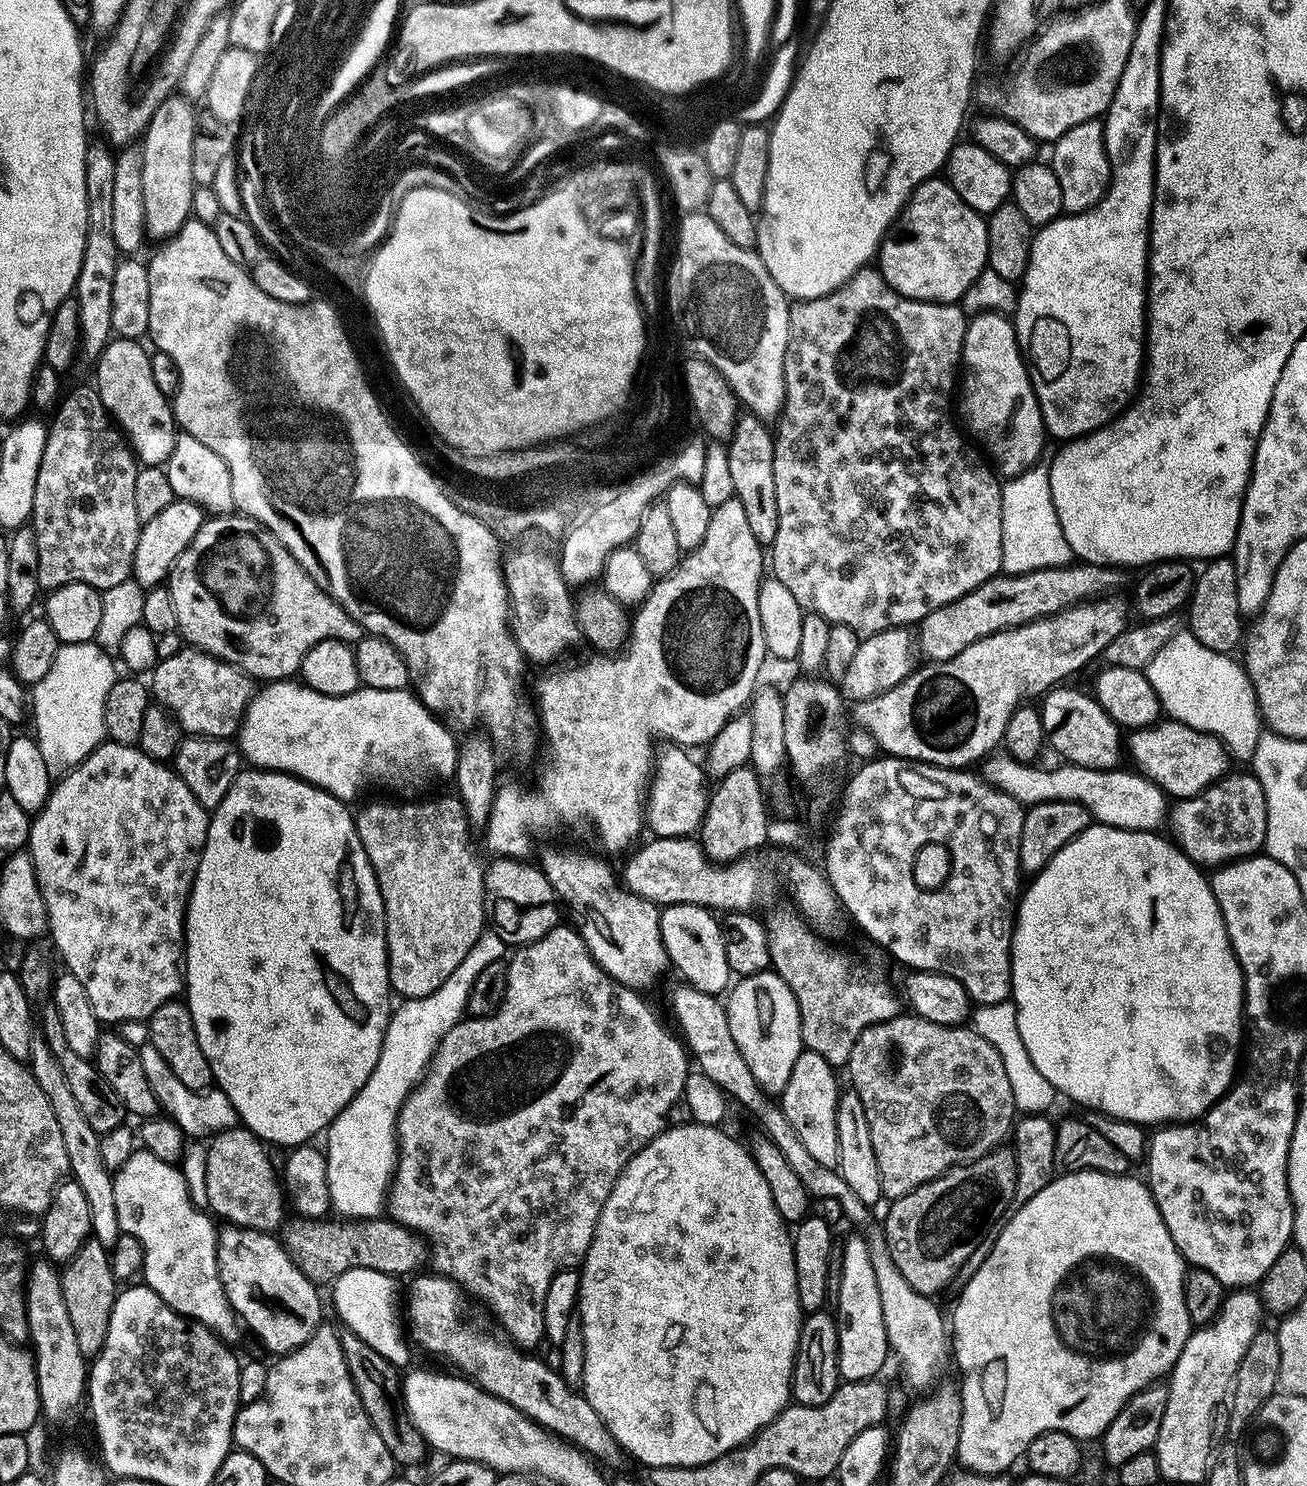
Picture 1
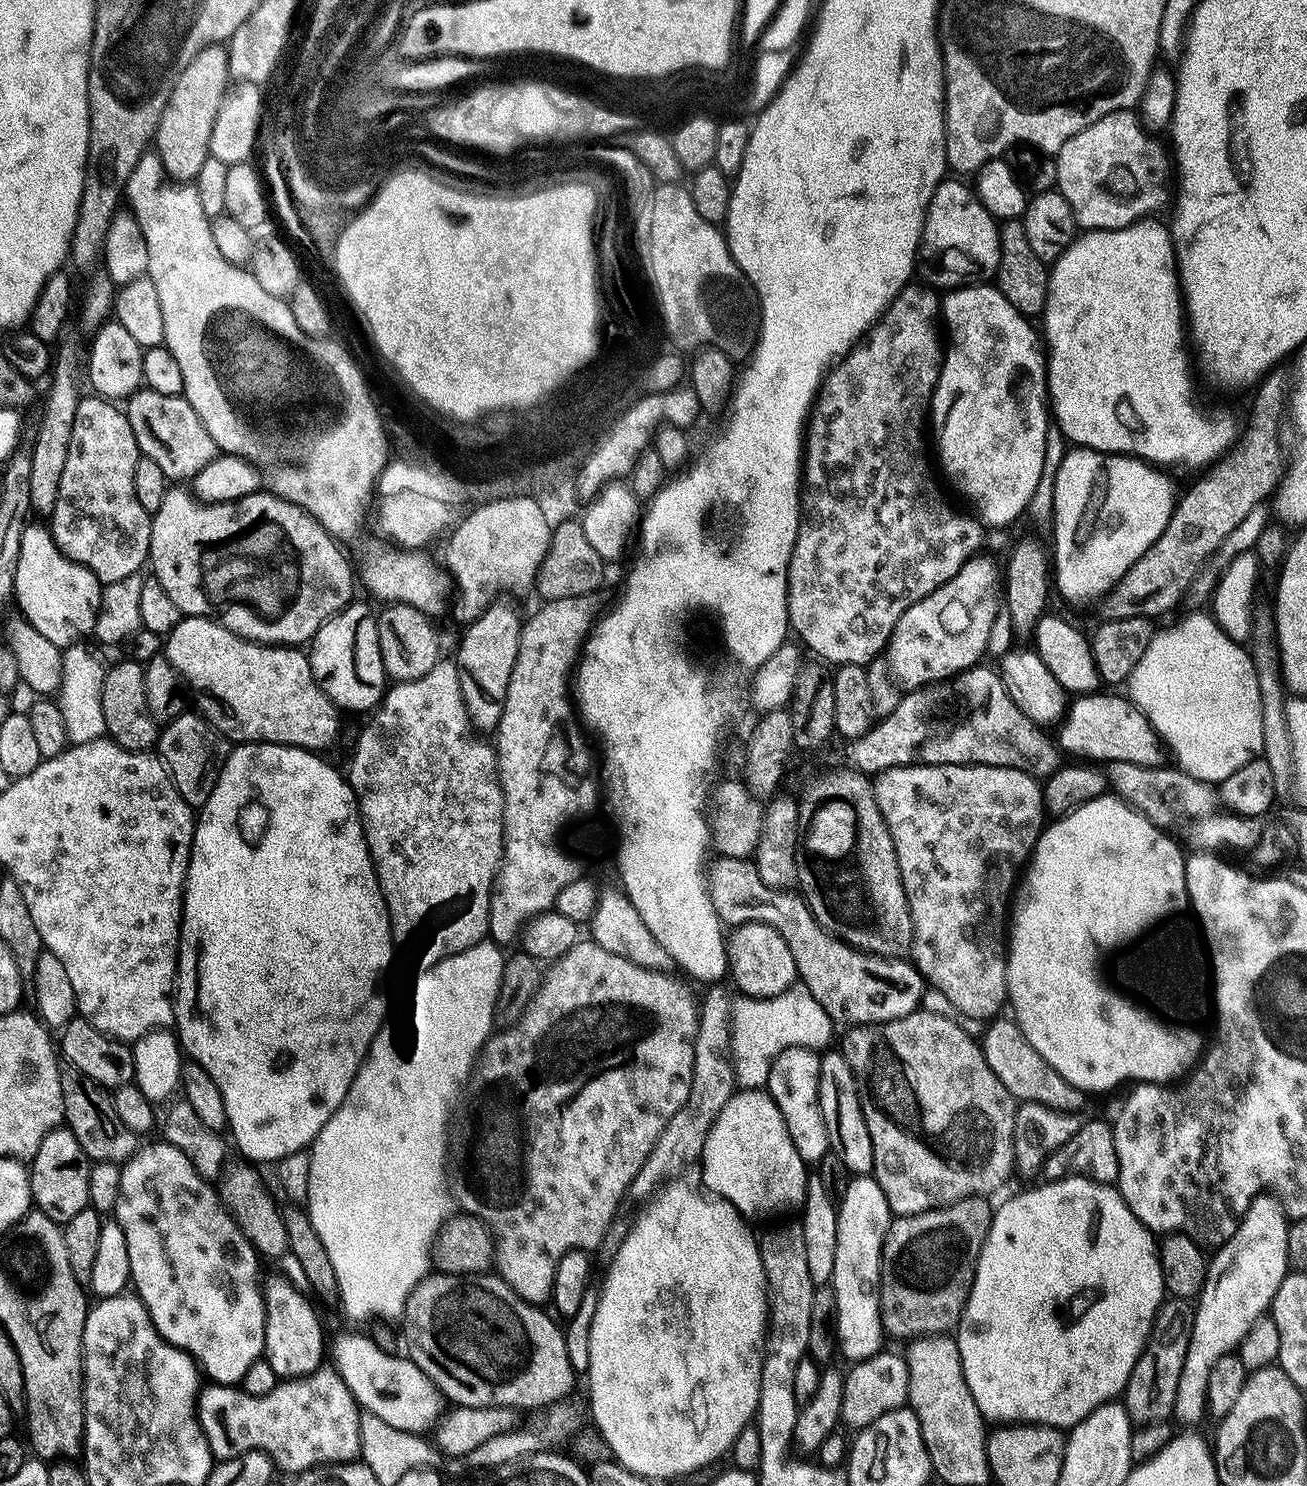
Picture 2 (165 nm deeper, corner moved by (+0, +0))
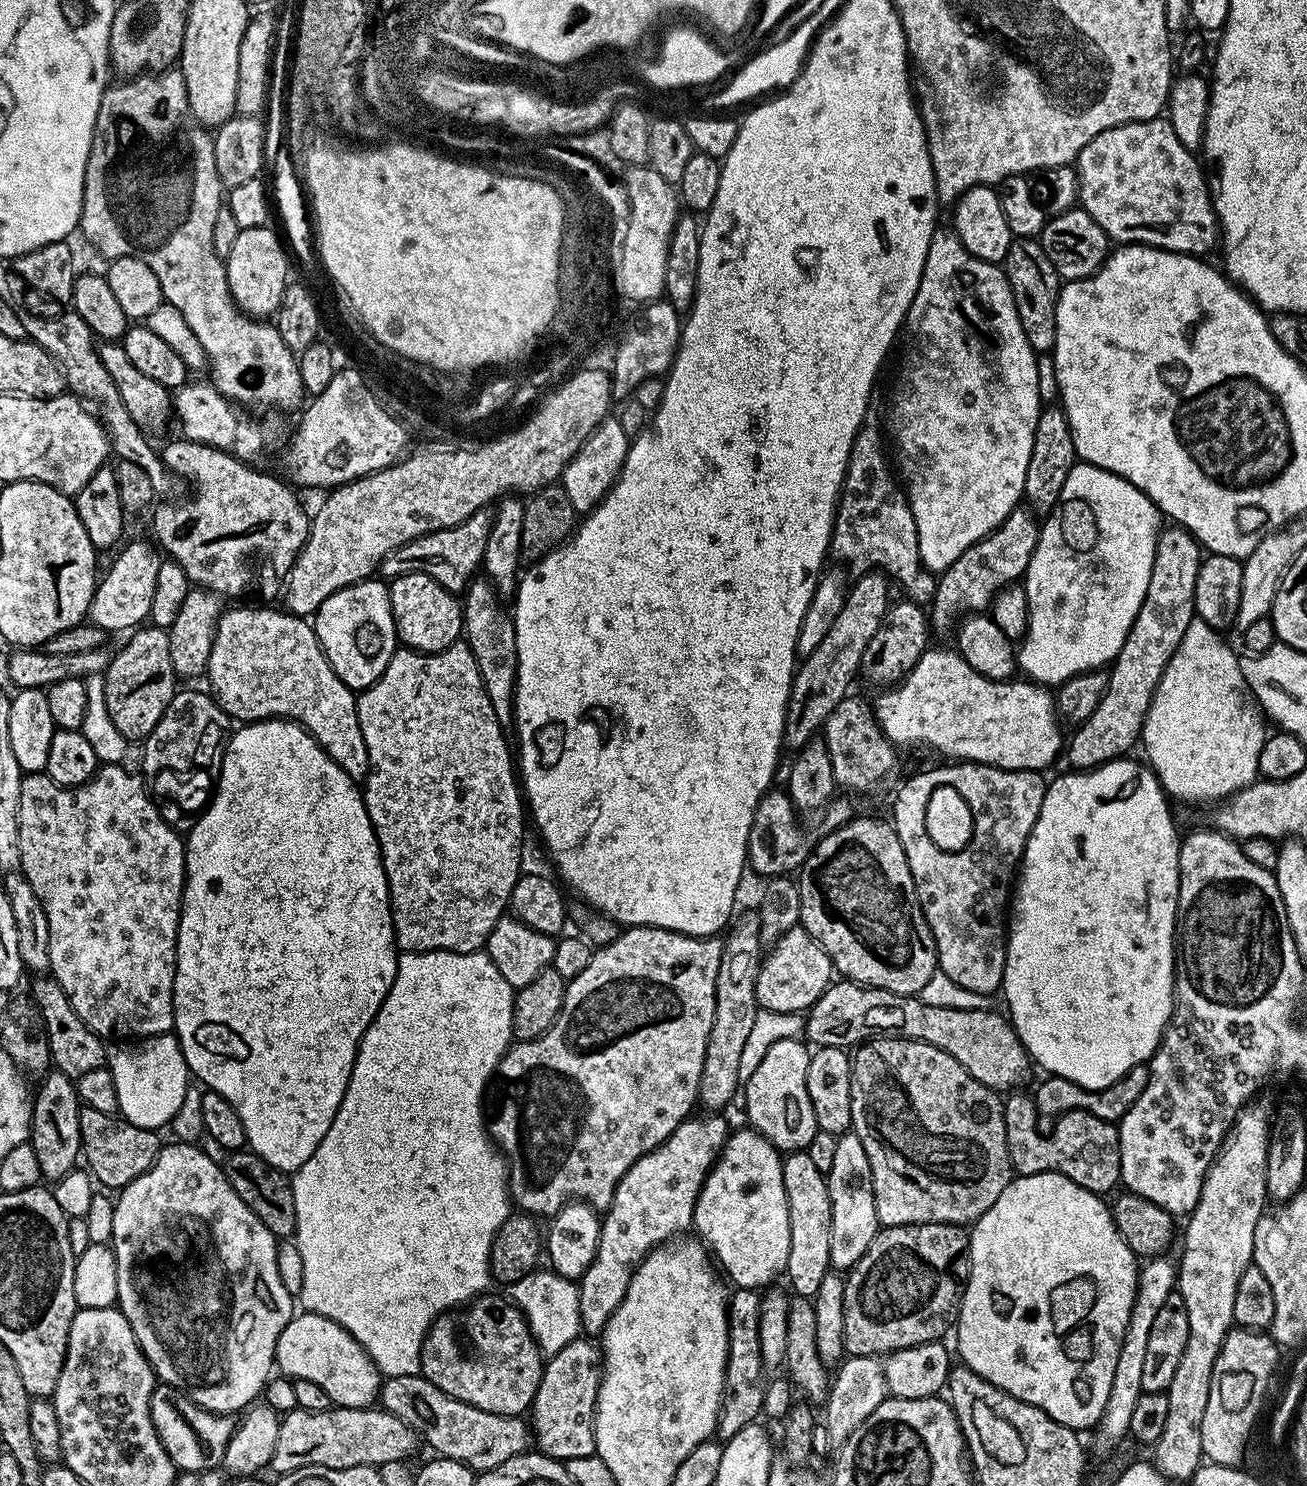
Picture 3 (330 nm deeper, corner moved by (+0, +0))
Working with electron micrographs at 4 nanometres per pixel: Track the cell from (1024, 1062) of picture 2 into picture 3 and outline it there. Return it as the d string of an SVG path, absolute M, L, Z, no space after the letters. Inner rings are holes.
M840 978L829 984L812 1003L806 1013L804 1032L813 1045L845 1050L855 1049L881 1034L921 1040L938 1046L938 1050L946 1050L950 1058L958 1058L968 1073L987 1088L1005 1090L1027 1078L1030 1057L1011 1019L992 1011L988 1008L954 1010L946 1006L926 1006L919 995L899 996L890 990L865 988L863 984Z

